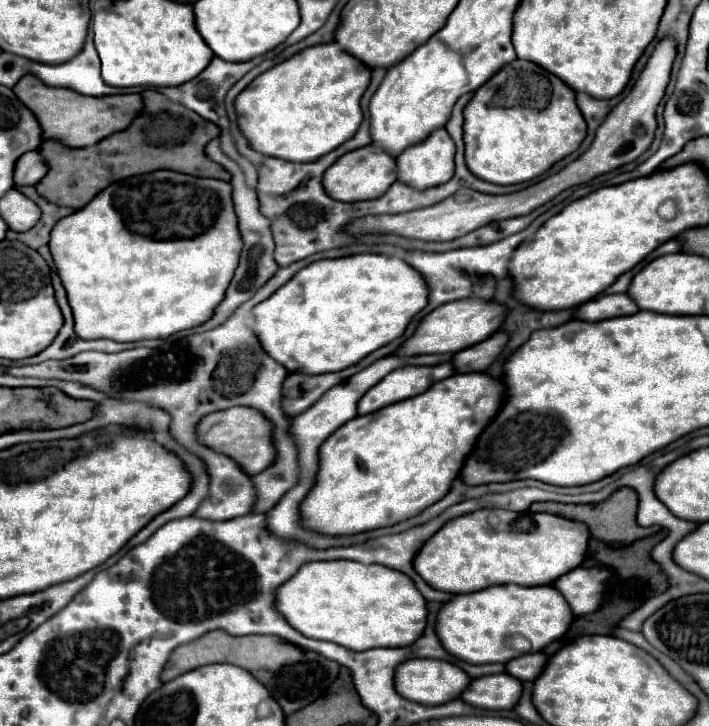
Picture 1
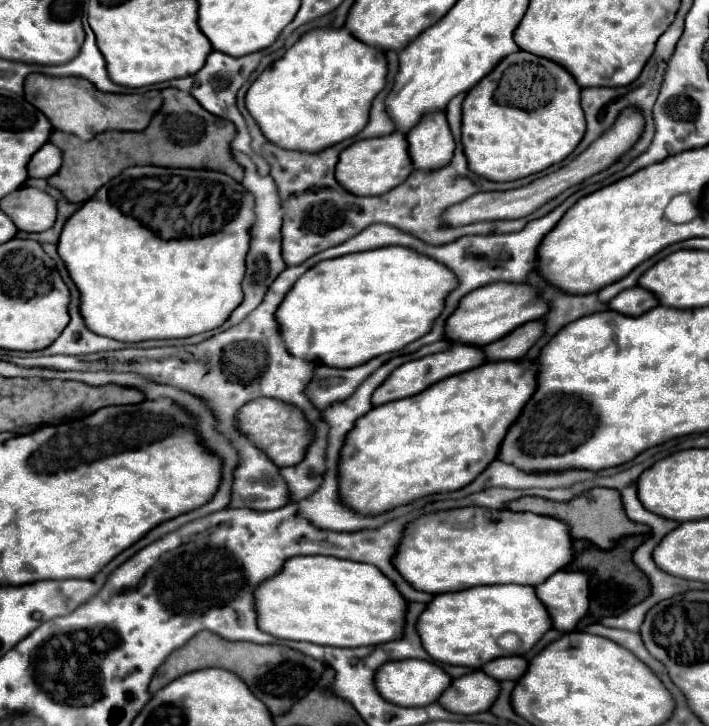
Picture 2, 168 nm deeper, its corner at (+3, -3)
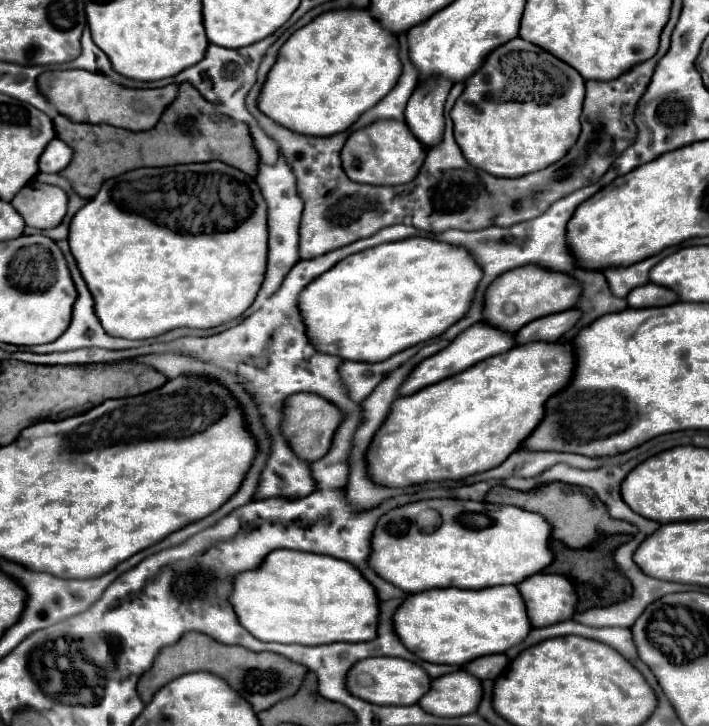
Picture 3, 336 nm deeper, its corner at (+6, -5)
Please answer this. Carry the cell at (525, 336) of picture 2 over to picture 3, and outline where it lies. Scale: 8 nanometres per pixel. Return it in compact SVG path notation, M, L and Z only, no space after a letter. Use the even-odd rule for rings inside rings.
M565 310L559 314L537 318L515 334L515 346L523 346L529 342L555 342L579 320L579 316L579 310Z

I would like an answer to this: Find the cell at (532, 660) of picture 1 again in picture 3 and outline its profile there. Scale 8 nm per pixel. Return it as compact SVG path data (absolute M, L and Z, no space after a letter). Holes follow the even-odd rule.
M491 654L489 658L477 658L465 666L467 672L481 680L497 680L505 668L509 666L509 658L505 654Z

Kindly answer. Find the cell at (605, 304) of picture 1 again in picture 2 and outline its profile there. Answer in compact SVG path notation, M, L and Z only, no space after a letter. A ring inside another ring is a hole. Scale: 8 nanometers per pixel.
M634 286L634 288L628 288L628 290L620 292L610 302L612 310L622 312L626 316L640 316L640 314L652 310L654 306L658 306L656 296L652 296L652 292L648 292L648 290L640 288L640 286ZM644 302L646 302L646 308L644 308Z

